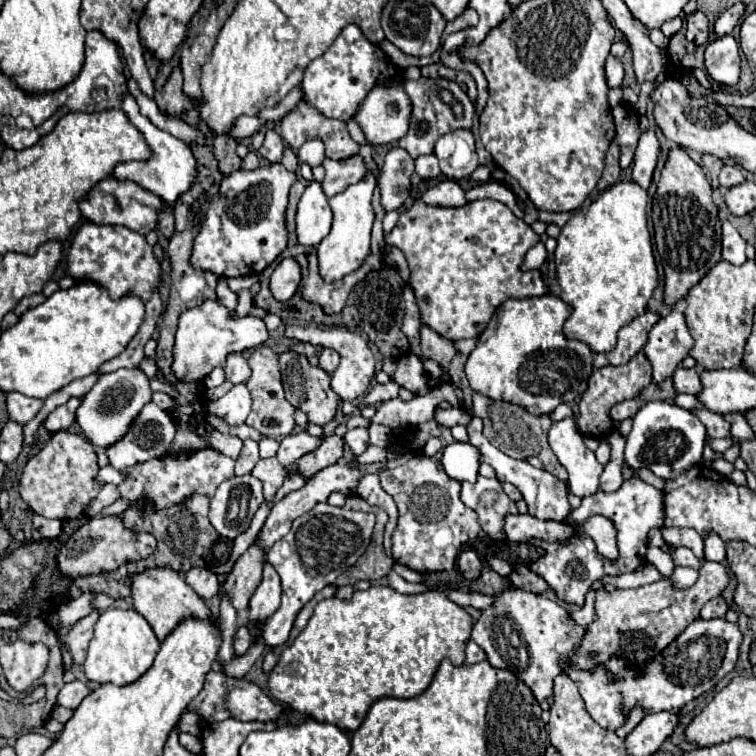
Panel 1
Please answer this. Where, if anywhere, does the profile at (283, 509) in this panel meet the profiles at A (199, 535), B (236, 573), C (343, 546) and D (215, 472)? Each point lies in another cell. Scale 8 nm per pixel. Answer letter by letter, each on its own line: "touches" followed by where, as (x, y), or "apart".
A: apart
B: touches (261, 546)
C: touches (293, 520)
D: apart

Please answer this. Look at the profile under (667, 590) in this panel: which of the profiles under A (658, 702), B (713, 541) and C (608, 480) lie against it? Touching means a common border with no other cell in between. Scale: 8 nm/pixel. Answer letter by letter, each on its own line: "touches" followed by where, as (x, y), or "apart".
A: touches (654, 657)
B: touches (714, 561)
C: apart

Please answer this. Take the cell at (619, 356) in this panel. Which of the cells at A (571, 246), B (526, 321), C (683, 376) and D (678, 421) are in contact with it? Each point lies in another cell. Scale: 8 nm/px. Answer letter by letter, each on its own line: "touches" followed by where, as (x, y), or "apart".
A: touches (617, 333)
B: touches (592, 361)
C: apart
D: apart

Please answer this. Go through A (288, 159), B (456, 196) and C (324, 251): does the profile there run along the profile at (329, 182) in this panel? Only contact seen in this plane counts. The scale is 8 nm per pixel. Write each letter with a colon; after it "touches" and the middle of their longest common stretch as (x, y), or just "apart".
A: apart
B: apart
C: touches (348, 185)

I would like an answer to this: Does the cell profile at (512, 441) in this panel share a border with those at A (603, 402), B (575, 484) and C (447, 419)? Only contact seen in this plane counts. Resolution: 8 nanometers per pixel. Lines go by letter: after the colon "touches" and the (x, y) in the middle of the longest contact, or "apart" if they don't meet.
A: apart
B: touches (555, 454)
C: touches (468, 411)

